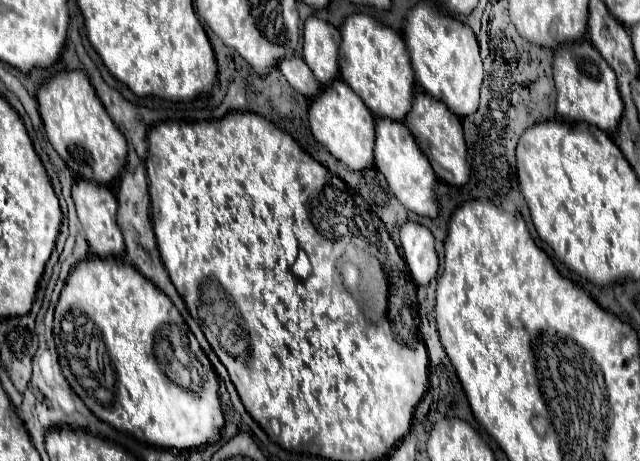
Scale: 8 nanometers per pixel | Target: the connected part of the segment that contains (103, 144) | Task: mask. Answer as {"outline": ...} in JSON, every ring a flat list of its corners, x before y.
{"outline":[[82,70,56,74,38,90,36,98,46,136,66,166,74,170,74,174,82,180,96,182,100,186,114,182,126,164,128,146,124,134,100,104,88,76]]}

